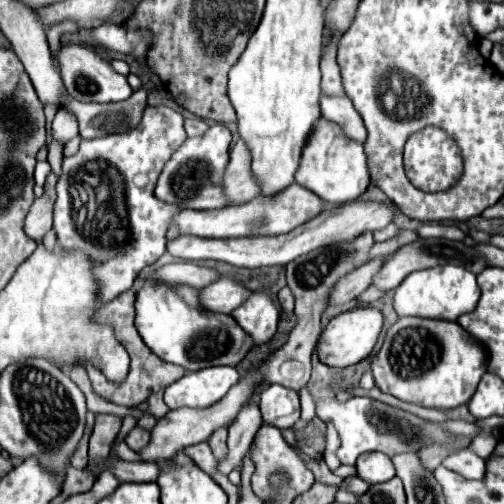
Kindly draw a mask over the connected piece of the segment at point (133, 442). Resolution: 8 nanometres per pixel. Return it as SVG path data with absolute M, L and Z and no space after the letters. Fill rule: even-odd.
M134 428L128 436L126 436L126 444L134 450L134 452L140 452L140 448L146 448L148 446L148 440L150 440L150 432L142 430L142 428Z

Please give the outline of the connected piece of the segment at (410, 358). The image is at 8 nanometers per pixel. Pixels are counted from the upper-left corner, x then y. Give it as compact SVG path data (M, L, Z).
M398 318L388 328L380 352L370 362L370 370L382 392L424 408L450 410L468 404L486 372L484 362L484 348L458 322Z

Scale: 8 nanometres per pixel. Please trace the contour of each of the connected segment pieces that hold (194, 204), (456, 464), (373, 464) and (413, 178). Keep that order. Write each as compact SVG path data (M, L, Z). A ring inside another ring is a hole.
M224 124L210 126L210 130L204 136L188 138L166 162L158 178L156 196L178 208L192 208L192 210L212 210L228 206L228 200L224 200L224 190L220 188L220 180L224 176L224 168L228 166L230 142L232 134Z
M470 446L468 448L460 448L460 452L452 452L444 458L444 466L448 470L454 470L458 474L462 474L464 478L484 478L484 472L486 472L486 462L476 456Z
M370 452L358 458L356 462L358 476L368 484L380 484L394 478L394 464L388 456L380 452Z
M424 128L412 134L404 148L404 166L410 182L424 192L440 192L450 188L462 174L462 156L456 142L440 128Z

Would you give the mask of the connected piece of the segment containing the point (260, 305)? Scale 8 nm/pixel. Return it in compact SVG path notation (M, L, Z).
M254 292L240 308L232 312L234 320L242 326L246 334L254 340L254 346L262 346L272 340L278 328L280 310L278 306L268 298L268 294Z

